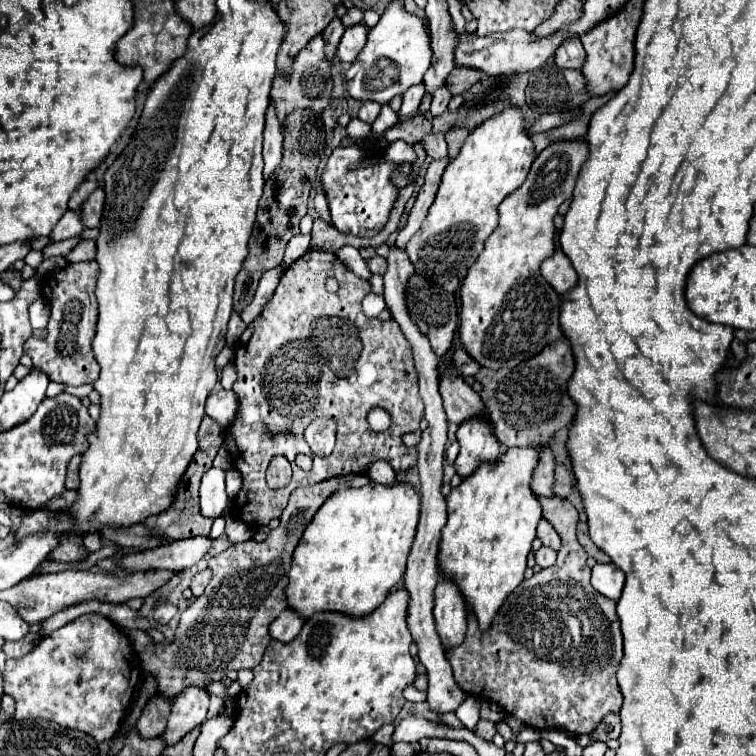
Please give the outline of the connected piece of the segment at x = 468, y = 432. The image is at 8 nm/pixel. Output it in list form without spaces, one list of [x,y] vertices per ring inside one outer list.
[[[487,416],[461,422],[457,440],[461,450],[455,460],[455,468],[463,478],[469,476],[481,462],[493,462],[505,452],[505,446],[495,438],[495,426]]]

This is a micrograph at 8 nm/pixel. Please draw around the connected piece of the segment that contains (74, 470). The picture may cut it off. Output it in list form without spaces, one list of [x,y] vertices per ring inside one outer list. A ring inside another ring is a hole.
[[[73,456],[67,468],[67,488],[69,490],[77,490],[79,488],[79,464],[81,464],[81,456]]]

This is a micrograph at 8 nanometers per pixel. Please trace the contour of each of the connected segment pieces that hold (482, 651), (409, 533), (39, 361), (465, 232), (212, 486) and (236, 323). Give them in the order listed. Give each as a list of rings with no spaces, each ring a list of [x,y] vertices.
[[[539,498],[539,502],[543,506],[543,518],[555,526],[563,542],[557,562],[551,568],[535,572],[529,580],[523,580],[507,596],[487,630],[477,626],[477,618],[473,610],[469,610],[465,640],[445,650],[445,658],[453,668],[457,684],[465,692],[481,700],[491,700],[529,728],[557,728],[571,736],[581,736],[591,732],[607,712],[621,710],[623,698],[615,674],[623,658],[623,634],[615,614],[617,602],[601,596],[589,582],[591,568],[587,566],[587,554],[575,536],[575,526],[579,522],[575,506],[563,498]]]
[[[395,482],[391,486],[387,484],[365,484],[363,488],[347,488],[347,490],[339,490],[339,494],[331,494],[331,498],[327,498],[327,502],[321,506],[321,510],[315,514],[315,518],[309,522],[309,526],[305,528],[299,546],[295,548],[295,556],[293,556],[293,564],[289,570],[289,586],[287,586],[287,598],[289,598],[289,606],[299,610],[299,614],[303,618],[313,616],[313,612],[319,610],[335,610],[335,612],[345,612],[351,616],[365,616],[371,610],[375,610],[389,594],[389,590],[401,582],[403,578],[403,570],[407,568],[407,554],[411,552],[415,534],[417,534],[417,524],[419,524],[419,510],[421,510],[421,496],[415,492],[415,486],[409,482]]]
[[[77,262],[59,270],[55,276],[47,276],[41,284],[43,296],[51,304],[51,318],[47,324],[49,336],[45,340],[27,340],[25,354],[33,358],[33,366],[39,366],[55,382],[65,382],[71,386],[93,384],[99,376],[99,364],[91,354],[91,342],[97,330],[97,298],[95,282],[99,274],[99,264]]]
[[[507,106],[505,110],[487,118],[481,126],[477,126],[467,136],[465,144],[461,146],[461,152],[445,168],[437,198],[431,204],[431,210],[429,210],[421,230],[411,238],[411,242],[407,242],[407,256],[409,256],[411,264],[415,266],[415,274],[419,274],[431,282],[445,284],[447,280],[457,276],[459,270],[467,270],[469,266],[473,266],[477,256],[483,252],[483,244],[485,244],[487,236],[491,236],[491,232],[499,224],[497,206],[503,202],[503,198],[507,194],[511,194],[525,182],[533,160],[535,160],[535,144],[529,136],[525,116],[519,106]]]
[[[211,468],[201,480],[201,510],[203,516],[217,518],[229,506],[229,496],[225,492],[225,472],[221,468]]]
[[[233,311],[228,322],[227,334],[225,335],[226,343],[233,345],[239,341],[246,327],[247,325],[243,322],[239,314]]]

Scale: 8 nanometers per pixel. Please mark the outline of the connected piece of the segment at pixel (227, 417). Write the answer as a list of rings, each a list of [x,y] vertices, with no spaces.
[[[219,390],[219,392],[211,392],[209,394],[207,406],[205,406],[205,414],[211,416],[225,430],[235,420],[237,408],[239,408],[239,400],[235,398],[235,392]]]

